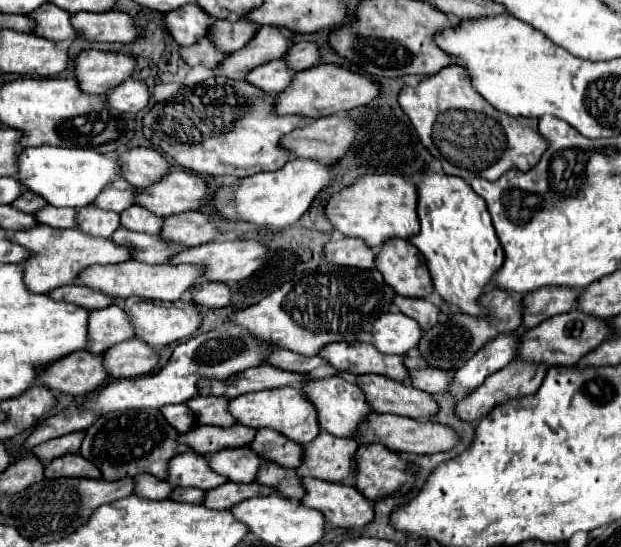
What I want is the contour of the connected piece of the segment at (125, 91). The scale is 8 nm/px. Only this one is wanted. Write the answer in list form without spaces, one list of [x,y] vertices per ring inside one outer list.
[[[125,80],[119,88],[113,88],[105,94],[105,100],[117,112],[139,112],[149,104],[149,88],[139,80]]]

